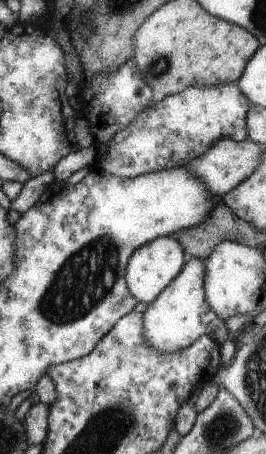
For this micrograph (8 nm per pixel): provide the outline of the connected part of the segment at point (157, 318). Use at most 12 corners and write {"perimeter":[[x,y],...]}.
{"perimeter":[[192,257],[143,312],[160,353],[202,335],[232,337],[206,298],[205,259]]}

